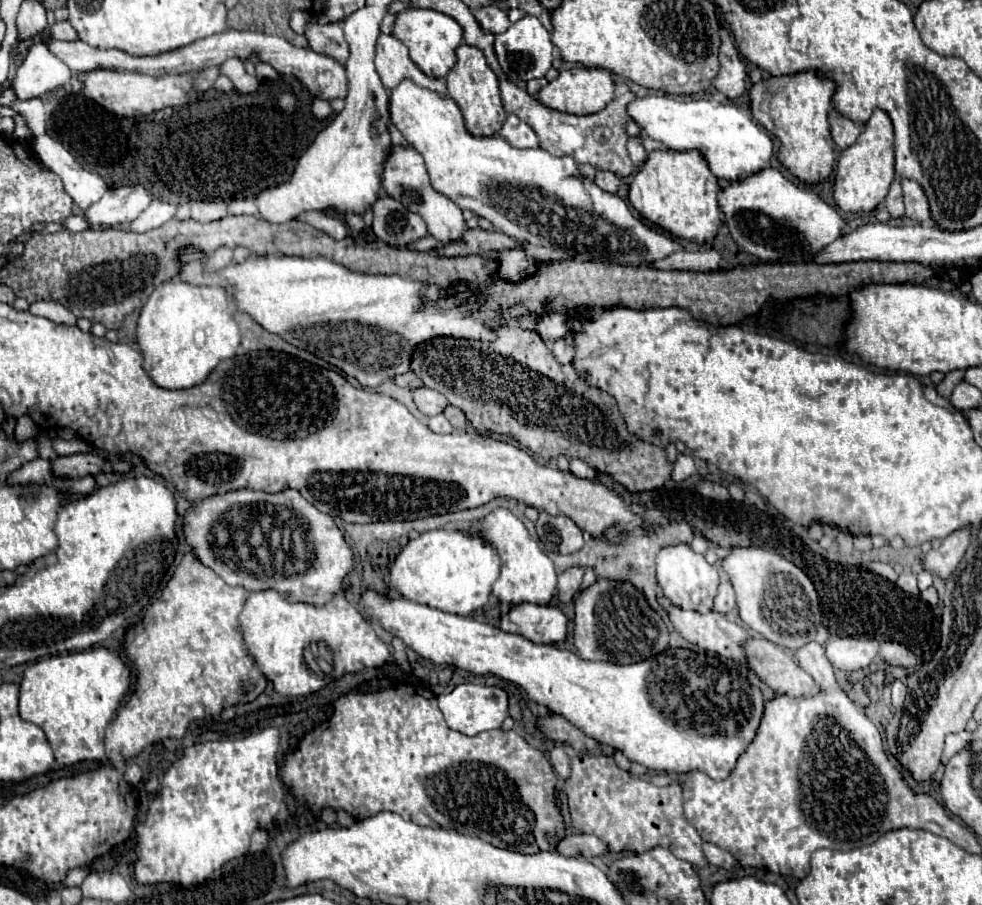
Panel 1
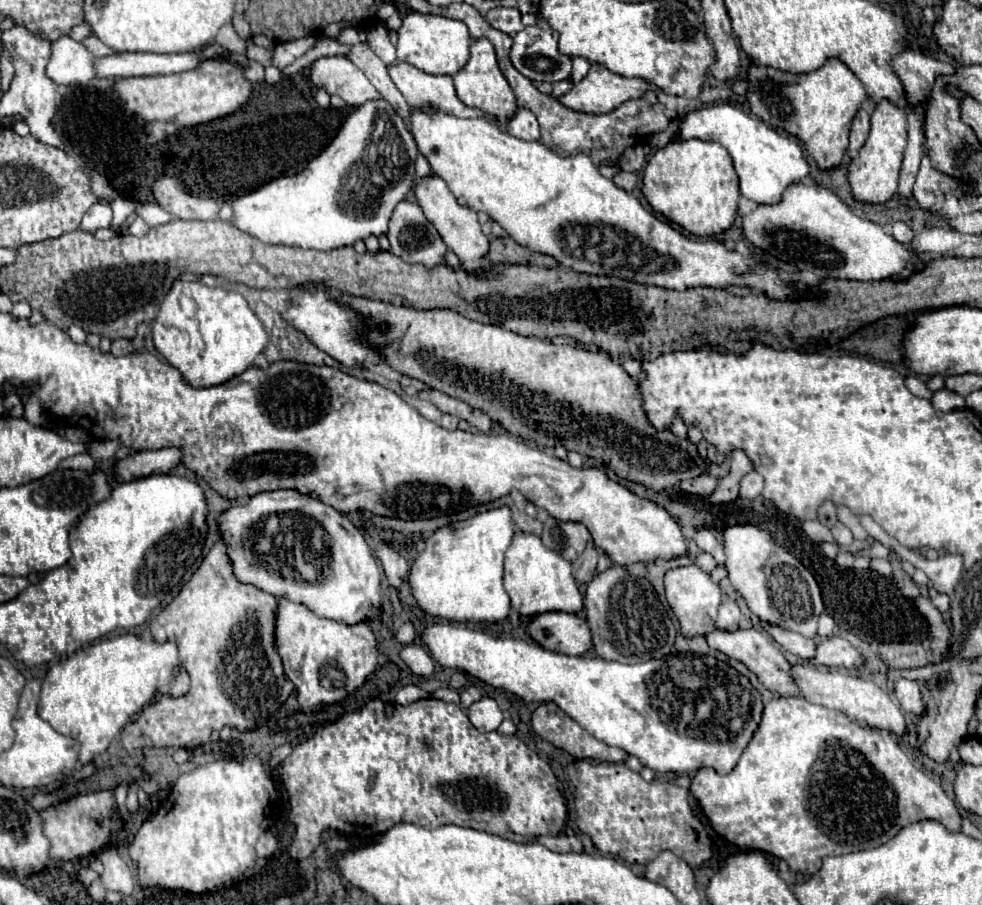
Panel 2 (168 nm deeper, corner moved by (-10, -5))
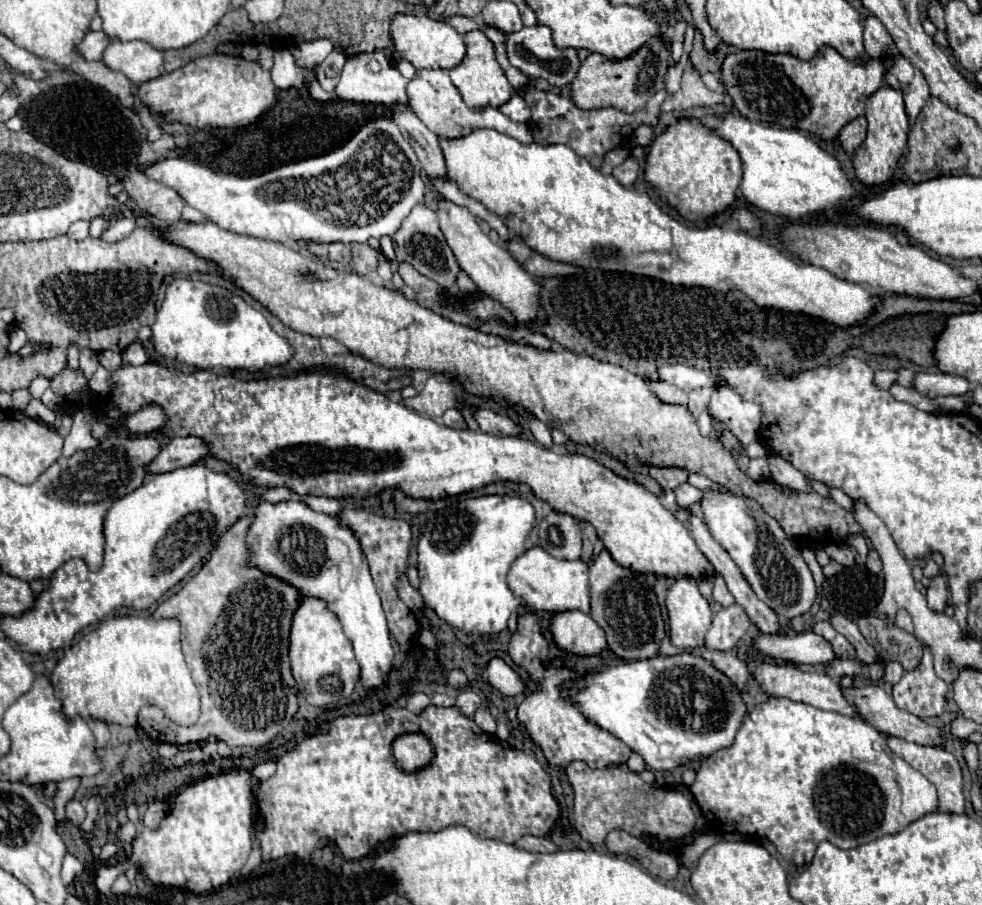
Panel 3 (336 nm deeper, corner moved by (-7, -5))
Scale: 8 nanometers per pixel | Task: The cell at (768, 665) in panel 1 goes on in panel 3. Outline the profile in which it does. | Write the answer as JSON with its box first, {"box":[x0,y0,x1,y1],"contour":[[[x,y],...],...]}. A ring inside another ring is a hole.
{"box":[845,686,947,746],"contour":[[[865,686],[865,688],[849,688],[845,690],[845,696],[849,696],[851,704],[857,708],[859,716],[869,722],[871,726],[875,726],[879,732],[883,734],[889,734],[889,736],[897,736],[897,738],[903,738],[907,742],[915,742],[915,744],[923,744],[923,746],[941,746],[945,744],[947,736],[943,734],[943,730],[935,728],[935,726],[929,726],[925,720],[905,712],[905,710],[899,710],[893,702],[893,698],[881,688],[881,686]]]}

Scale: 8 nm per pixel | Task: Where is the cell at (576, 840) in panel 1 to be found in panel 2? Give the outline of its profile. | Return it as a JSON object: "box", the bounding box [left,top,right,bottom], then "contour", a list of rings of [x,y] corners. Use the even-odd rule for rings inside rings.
{"box":[538,834,584,852],"contour":[[[560,834],[560,836],[540,836],[538,840],[546,848],[552,848],[552,852],[584,852],[582,842],[576,836]]]}

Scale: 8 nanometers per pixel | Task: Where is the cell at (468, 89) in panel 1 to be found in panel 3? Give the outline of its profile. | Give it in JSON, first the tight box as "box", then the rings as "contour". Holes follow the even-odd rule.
{"box":[449,30,513,108],"contour":[[[471,30],[463,36],[465,46],[467,46],[467,54],[463,58],[463,62],[455,68],[449,70],[449,76],[453,80],[453,84],[459,88],[465,104],[469,108],[485,108],[485,106],[493,106],[499,108],[501,104],[505,104],[511,96],[513,96],[513,86],[509,84],[509,80],[505,78],[501,66],[497,64],[495,58],[495,48],[493,42],[481,32],[481,30]]]}

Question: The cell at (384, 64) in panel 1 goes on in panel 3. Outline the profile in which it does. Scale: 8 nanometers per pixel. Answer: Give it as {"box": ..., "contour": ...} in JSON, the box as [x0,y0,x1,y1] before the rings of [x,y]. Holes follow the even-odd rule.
{"box":[407,70,533,144],"contour":[[[421,70],[417,74],[417,78],[413,78],[407,86],[407,92],[409,92],[409,106],[411,110],[419,116],[419,120],[431,130],[435,132],[437,136],[441,138],[463,138],[467,136],[471,130],[477,130],[477,128],[493,128],[493,130],[499,130],[501,134],[507,134],[523,144],[531,144],[533,142],[533,134],[531,130],[527,128],[527,124],[521,124],[521,122],[511,122],[505,114],[501,114],[497,108],[485,108],[485,110],[471,110],[465,106],[459,90],[453,86],[451,78],[449,78],[449,72],[447,70]]]}

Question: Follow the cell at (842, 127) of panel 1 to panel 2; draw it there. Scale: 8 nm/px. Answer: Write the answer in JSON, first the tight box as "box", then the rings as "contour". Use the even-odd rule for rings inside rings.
{"box":[848,110,870,158],"contour":[[[858,110],[858,114],[852,120],[852,128],[850,128],[850,146],[848,146],[850,158],[858,156],[858,150],[866,142],[868,132],[870,132],[870,116],[866,114],[866,110]]]}

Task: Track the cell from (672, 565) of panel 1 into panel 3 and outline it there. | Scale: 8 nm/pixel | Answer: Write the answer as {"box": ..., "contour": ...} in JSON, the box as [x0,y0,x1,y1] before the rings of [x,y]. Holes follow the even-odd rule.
{"box":[667,578,711,650],"contour":[[[677,578],[673,582],[667,592],[667,614],[673,646],[693,650],[705,644],[705,634],[711,626],[711,608],[693,578]]]}

